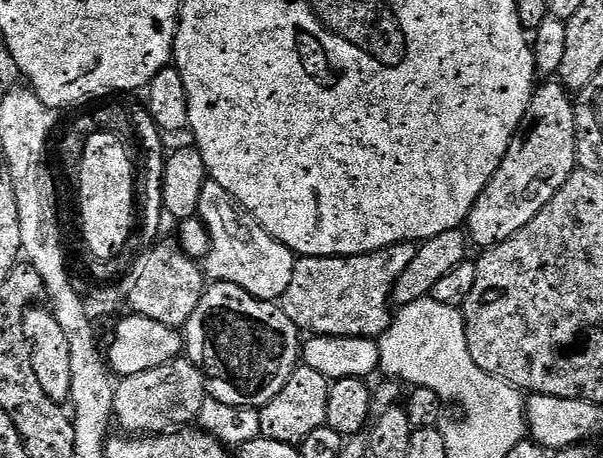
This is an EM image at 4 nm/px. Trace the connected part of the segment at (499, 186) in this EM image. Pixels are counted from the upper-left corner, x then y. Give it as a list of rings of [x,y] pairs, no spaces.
[[[540,83],[532,91],[529,106],[511,137],[498,170],[471,206],[465,232],[470,243],[480,244],[480,249],[494,248],[517,234],[517,230],[524,228],[546,206],[548,197],[539,195],[550,193],[576,171],[575,106],[572,97],[567,97],[570,96],[568,89],[562,83],[554,83]]]

